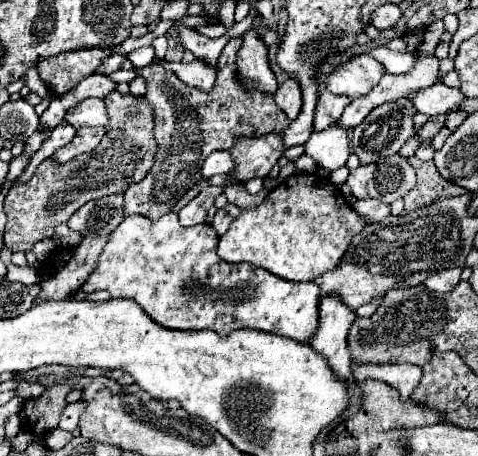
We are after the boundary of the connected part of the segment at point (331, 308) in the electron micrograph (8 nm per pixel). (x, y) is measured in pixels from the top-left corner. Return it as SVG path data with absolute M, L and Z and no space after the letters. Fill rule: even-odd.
M325 297L319 307L319 327L311 339L311 347L325 357L331 371L353 389L356 381L351 375L347 333L355 321L355 311L347 309L337 297Z

